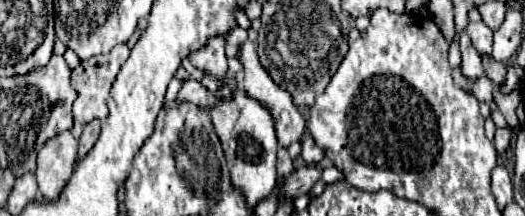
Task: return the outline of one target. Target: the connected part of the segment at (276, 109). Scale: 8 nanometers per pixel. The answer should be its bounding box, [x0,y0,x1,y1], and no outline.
[239,41,305,147]

